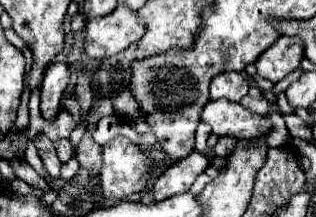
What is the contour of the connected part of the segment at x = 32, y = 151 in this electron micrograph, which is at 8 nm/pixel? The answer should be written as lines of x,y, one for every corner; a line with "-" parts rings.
29,139
26,141
27,150
26,150
26,161
35,169
35,171
45,179
50,187
53,187
53,183
51,182
51,178
47,177
47,171
45,170
42,160
38,154
36,147
34,146
34,139

